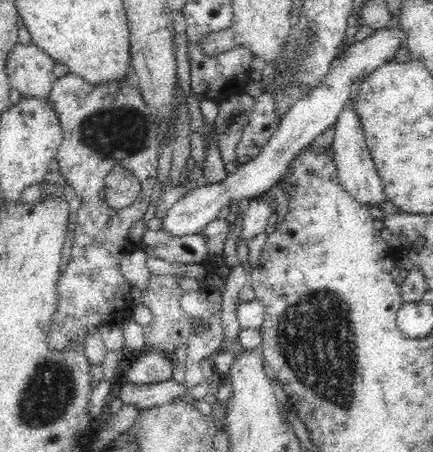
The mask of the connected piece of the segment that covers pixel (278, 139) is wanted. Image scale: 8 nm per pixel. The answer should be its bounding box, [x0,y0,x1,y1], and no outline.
[161,26,406,238]

